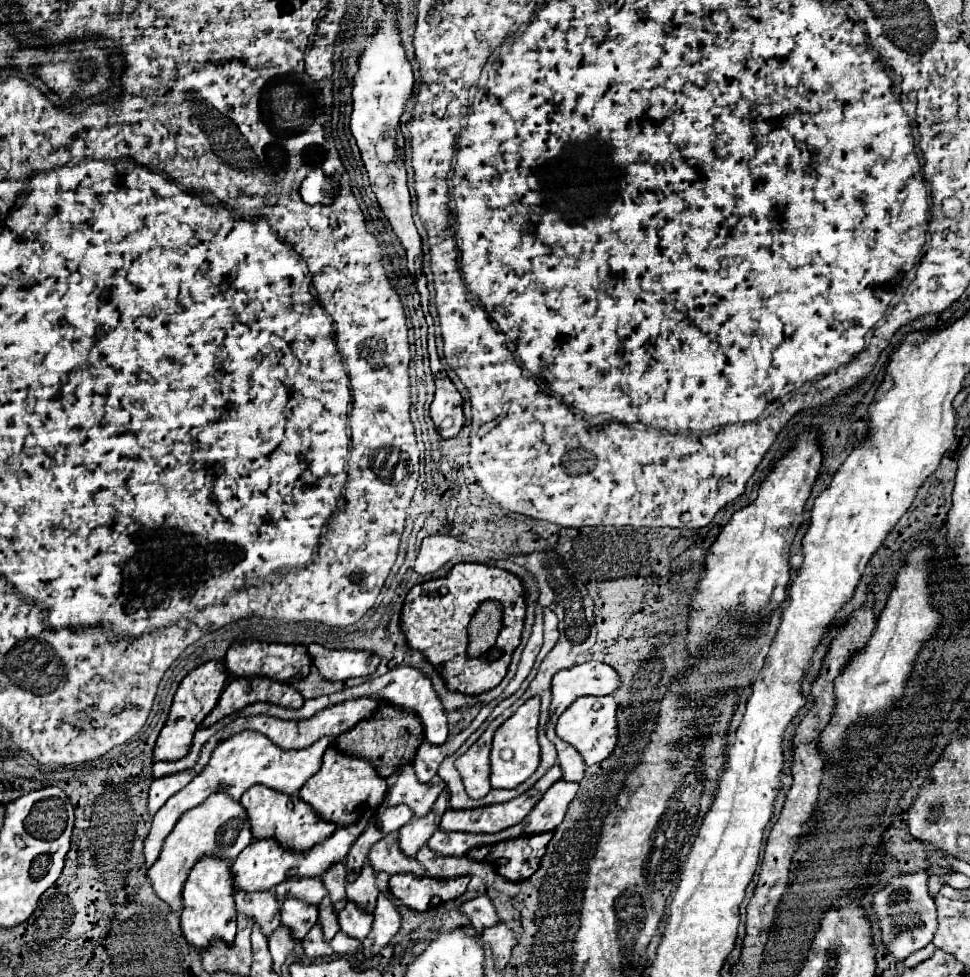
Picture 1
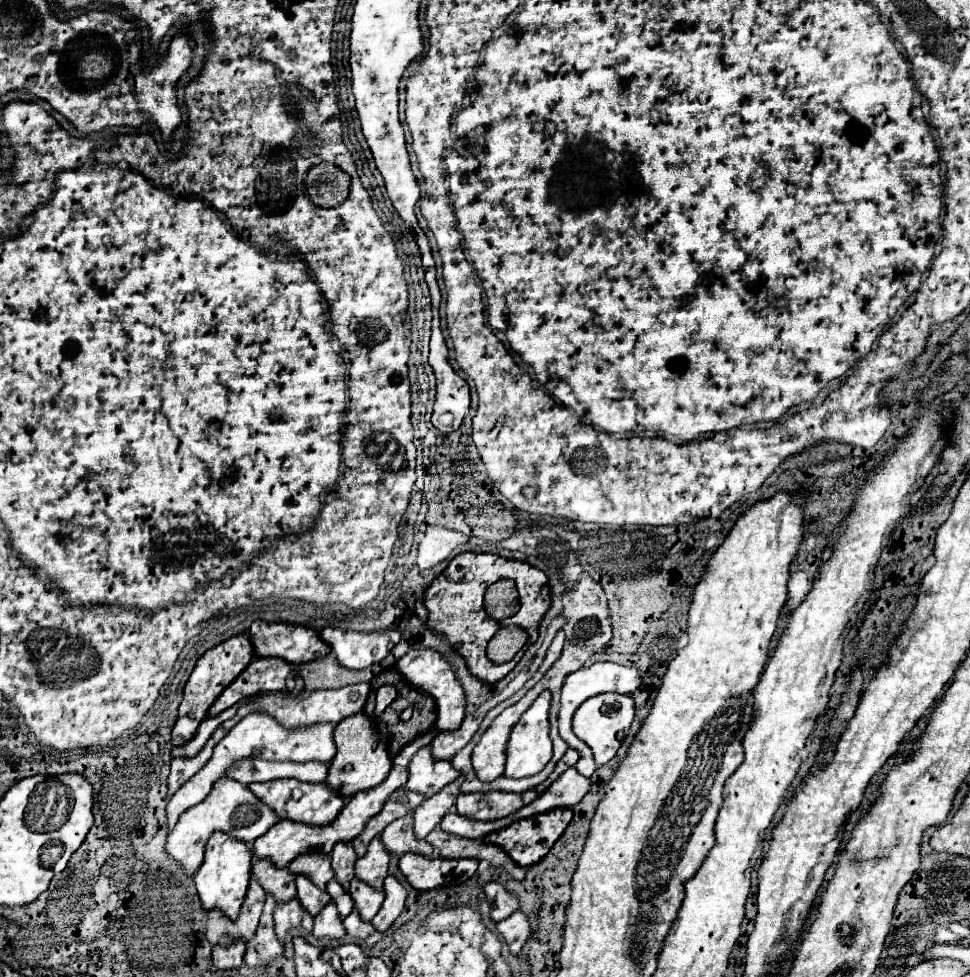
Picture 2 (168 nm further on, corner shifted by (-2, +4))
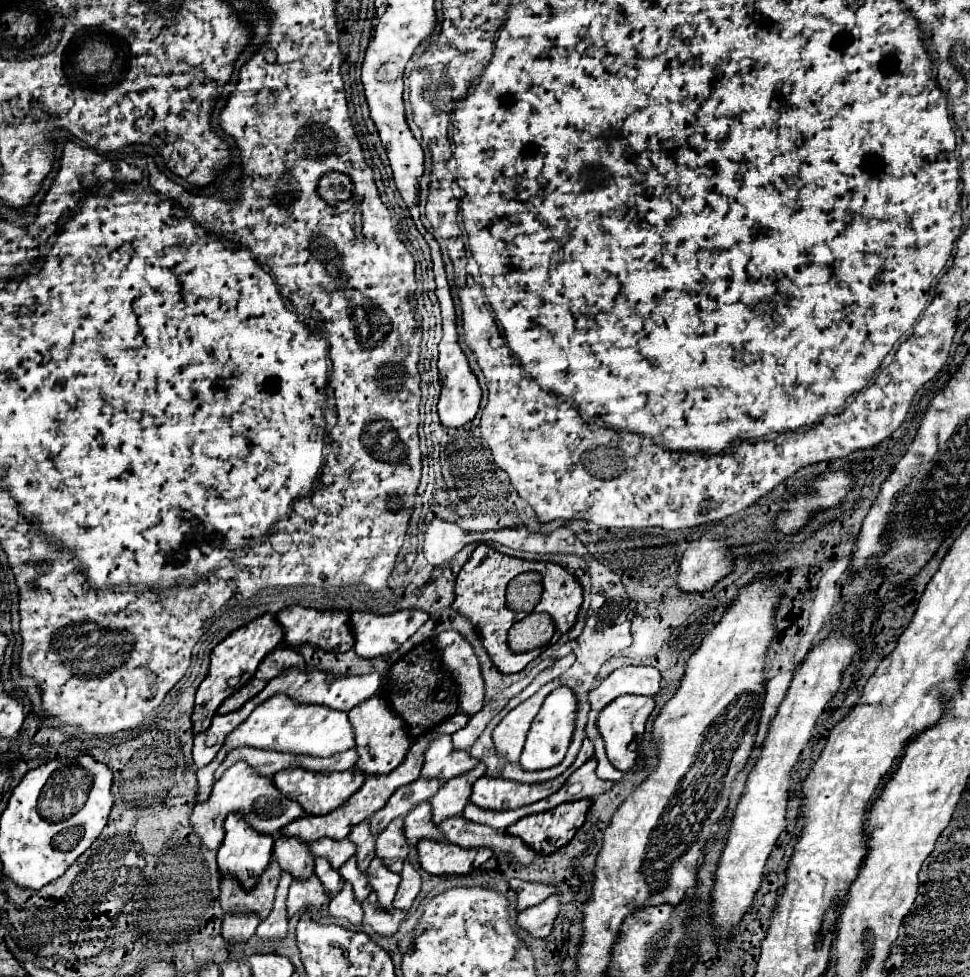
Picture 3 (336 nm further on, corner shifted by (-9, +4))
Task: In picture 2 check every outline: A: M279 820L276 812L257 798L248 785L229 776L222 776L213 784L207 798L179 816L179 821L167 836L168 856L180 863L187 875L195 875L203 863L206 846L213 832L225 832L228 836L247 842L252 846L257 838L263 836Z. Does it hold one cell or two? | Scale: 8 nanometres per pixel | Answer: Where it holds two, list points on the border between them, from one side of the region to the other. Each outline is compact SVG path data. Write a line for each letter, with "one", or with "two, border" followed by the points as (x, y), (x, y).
A: one

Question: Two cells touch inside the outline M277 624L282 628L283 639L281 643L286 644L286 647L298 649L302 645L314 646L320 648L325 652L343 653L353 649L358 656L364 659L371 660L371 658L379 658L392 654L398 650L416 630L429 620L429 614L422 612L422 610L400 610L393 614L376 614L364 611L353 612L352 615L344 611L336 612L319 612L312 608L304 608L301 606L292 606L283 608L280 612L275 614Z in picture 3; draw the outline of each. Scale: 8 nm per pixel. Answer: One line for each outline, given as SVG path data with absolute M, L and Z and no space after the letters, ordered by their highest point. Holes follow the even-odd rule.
M292 606L283 608L275 614L277 624L282 628L283 639L281 643L286 647L298 649L302 645L314 646L325 652L343 653L353 649L354 639L348 627L350 615L344 611L319 612L312 608Z
M400 610L393 614L376 614L364 611L353 612L348 621L354 639L353 650L364 659L379 658L398 650L416 630L429 620L429 614L422 610Z

